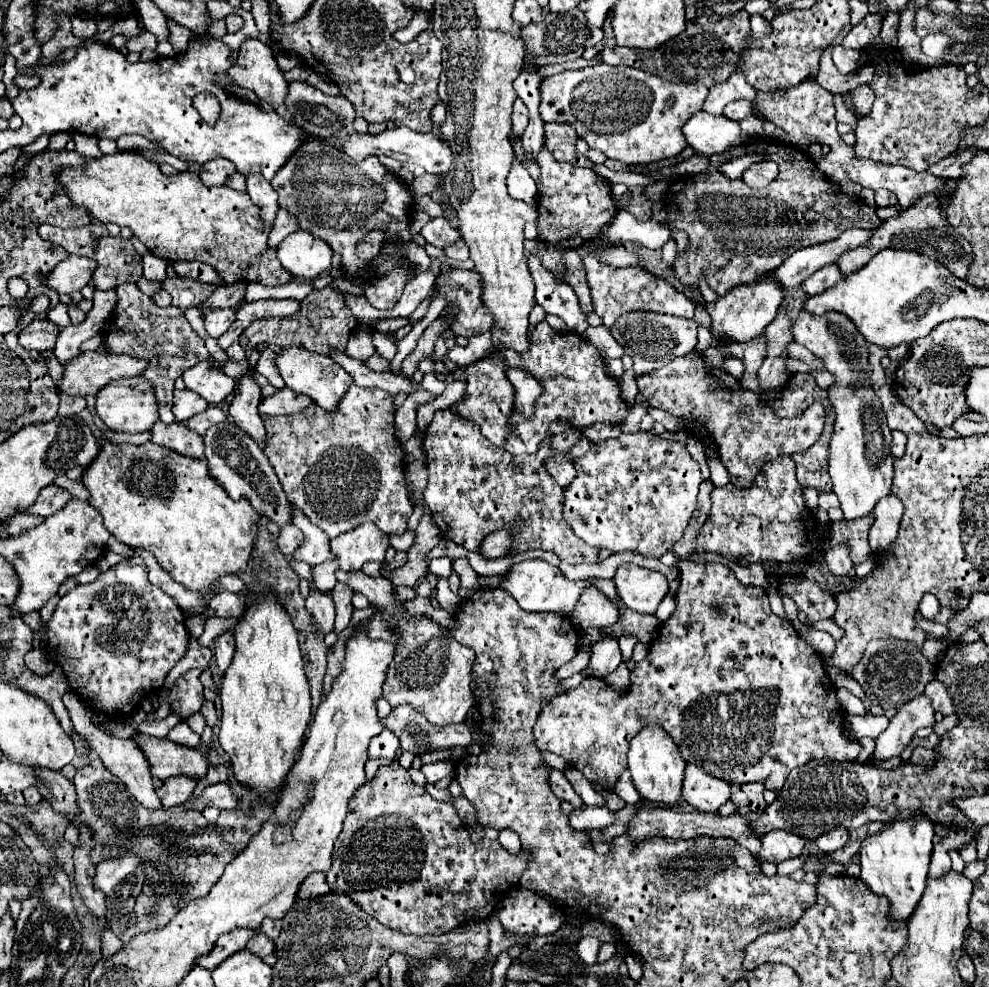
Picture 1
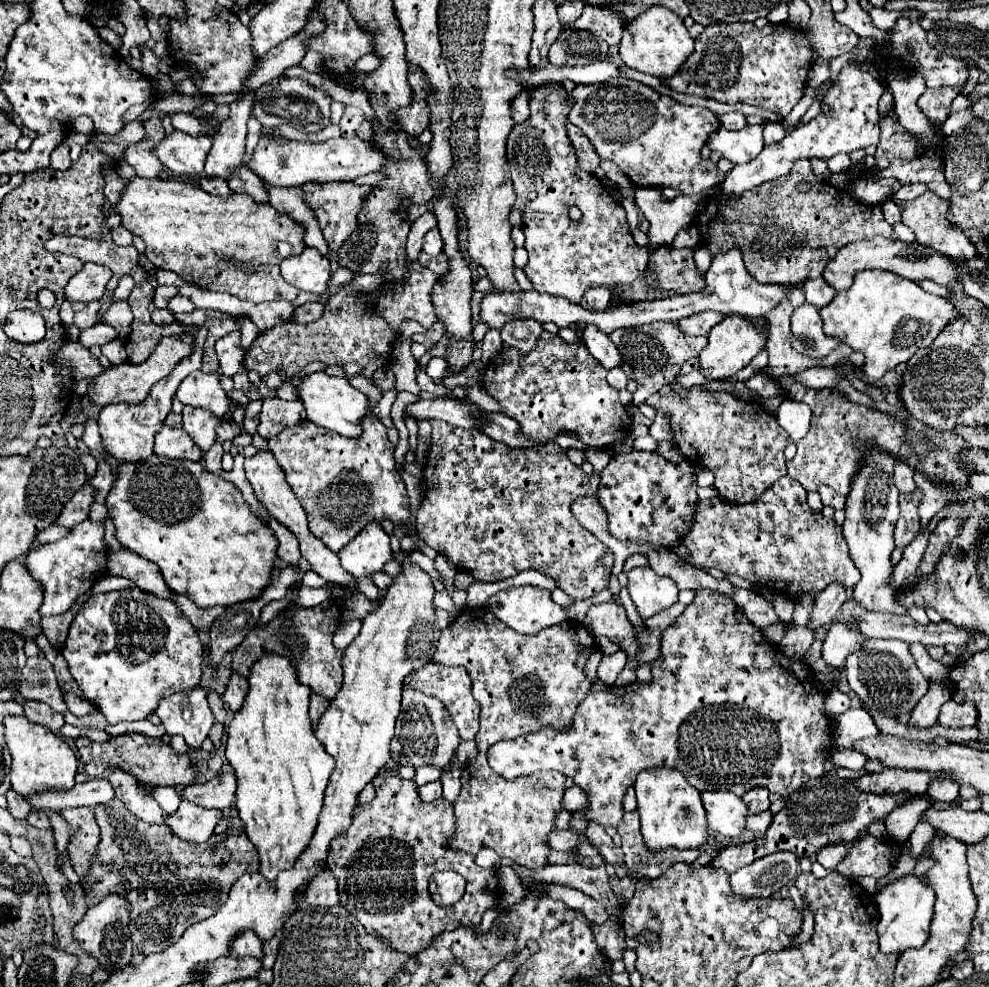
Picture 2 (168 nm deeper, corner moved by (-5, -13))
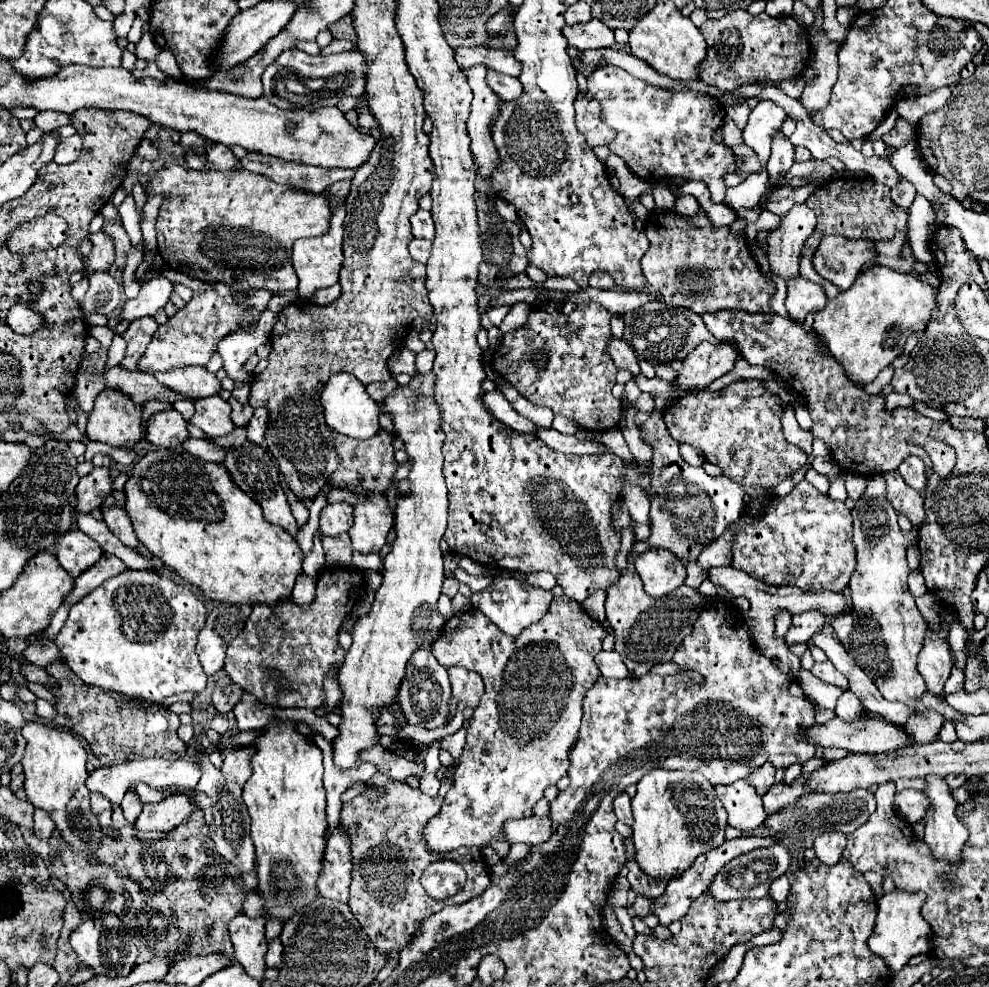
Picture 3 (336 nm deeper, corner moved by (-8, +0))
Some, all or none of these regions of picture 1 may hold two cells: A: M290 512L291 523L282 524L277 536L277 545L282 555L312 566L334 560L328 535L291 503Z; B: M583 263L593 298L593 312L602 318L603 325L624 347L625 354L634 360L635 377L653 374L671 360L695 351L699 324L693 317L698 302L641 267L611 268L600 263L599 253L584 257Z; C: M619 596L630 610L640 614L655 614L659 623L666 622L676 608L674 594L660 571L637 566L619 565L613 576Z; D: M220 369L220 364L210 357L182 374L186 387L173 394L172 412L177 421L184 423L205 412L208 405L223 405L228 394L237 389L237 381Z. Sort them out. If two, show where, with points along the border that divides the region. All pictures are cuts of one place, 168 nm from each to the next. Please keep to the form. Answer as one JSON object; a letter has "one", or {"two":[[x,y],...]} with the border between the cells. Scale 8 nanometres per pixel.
{"A":{"two":[[291,523],[294,524],[303,536],[301,544],[293,552],[292,557]]},"B":{"two":[[692,319],[651,310],[631,310],[621,314],[609,329]]},"C":{"two":[[669,591],[657,606],[655,613]]},"D":{"two":[[185,389],[197,392],[209,404]]}}

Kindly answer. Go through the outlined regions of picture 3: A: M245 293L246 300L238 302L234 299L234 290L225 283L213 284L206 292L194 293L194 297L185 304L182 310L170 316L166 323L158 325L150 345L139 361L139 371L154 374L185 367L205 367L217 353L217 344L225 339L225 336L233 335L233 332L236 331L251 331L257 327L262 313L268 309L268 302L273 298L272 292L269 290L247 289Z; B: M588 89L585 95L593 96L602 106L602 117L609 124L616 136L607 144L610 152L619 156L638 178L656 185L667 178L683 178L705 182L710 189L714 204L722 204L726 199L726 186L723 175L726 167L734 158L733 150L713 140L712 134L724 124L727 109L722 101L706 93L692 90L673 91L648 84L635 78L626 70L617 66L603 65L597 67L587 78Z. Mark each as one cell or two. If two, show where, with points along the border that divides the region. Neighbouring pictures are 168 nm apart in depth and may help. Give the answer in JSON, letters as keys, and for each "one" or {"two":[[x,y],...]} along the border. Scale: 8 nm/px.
{"A":"one","B":"one"}

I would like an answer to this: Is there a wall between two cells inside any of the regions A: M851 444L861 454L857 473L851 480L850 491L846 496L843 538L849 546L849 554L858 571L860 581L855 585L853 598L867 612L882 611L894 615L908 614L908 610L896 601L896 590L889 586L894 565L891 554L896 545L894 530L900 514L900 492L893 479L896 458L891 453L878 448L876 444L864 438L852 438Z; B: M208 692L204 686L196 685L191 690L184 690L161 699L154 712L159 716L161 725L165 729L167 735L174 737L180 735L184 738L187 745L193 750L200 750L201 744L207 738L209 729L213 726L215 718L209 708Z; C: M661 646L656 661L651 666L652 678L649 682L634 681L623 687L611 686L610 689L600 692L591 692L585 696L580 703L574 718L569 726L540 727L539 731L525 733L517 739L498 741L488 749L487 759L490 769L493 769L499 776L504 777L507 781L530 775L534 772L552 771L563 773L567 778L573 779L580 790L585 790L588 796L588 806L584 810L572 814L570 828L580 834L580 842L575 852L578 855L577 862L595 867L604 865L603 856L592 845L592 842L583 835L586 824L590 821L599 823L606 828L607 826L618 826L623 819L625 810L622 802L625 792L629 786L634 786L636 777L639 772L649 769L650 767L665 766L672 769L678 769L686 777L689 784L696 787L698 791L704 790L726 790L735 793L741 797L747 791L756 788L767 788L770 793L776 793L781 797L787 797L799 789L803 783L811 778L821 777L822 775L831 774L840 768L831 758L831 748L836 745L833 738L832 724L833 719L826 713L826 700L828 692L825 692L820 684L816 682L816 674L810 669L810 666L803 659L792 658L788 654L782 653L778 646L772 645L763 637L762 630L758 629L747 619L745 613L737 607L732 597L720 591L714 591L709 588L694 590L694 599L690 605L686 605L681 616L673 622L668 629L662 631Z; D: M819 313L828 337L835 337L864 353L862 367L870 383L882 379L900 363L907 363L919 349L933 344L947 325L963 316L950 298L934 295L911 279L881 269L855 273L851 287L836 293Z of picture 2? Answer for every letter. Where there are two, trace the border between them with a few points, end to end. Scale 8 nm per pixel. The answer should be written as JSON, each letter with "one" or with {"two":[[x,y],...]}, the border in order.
{"A":"one","B":"one","C":"one","D":"one"}

